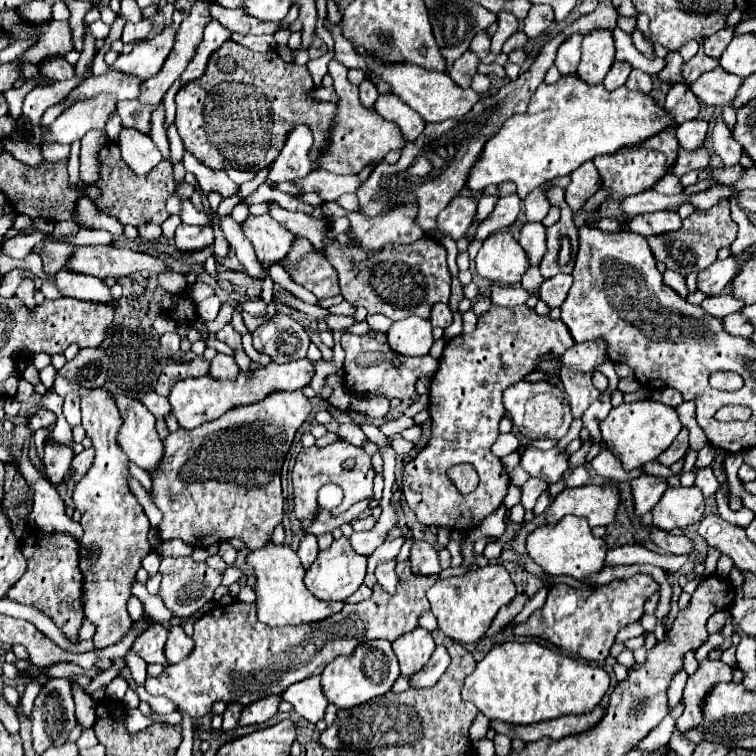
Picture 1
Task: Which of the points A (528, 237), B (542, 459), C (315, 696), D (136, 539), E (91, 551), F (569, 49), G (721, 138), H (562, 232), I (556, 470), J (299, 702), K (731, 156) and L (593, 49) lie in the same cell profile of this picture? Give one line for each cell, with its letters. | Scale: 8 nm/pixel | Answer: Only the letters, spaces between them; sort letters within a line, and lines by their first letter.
A
B I
C J
D E
F
G K
H
L

